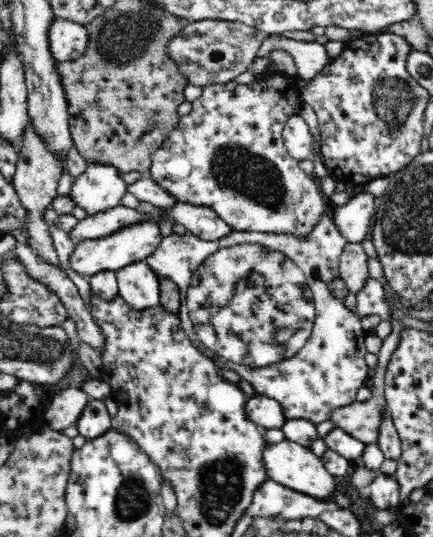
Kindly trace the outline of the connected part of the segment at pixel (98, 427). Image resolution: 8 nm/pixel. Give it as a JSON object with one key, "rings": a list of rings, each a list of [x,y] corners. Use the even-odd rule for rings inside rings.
{"rings":[[[91,399],[84,408],[82,415],[78,418],[77,429],[80,435],[87,439],[100,437],[113,427],[111,417],[104,400]]]}

